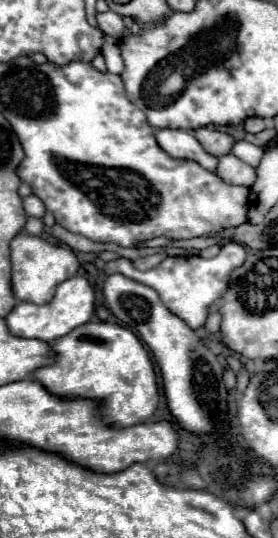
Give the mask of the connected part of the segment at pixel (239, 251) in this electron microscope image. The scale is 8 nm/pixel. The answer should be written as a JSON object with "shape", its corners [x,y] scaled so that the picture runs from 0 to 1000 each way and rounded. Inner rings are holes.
{"shape":[[[813,450],[799,454],[799,468],[755,483],[727,480],[727,476],[604,476],[597,483],[583,483],[561,498],[540,502],[496,502],[468,483],[453,480],[417,480],[403,487],[381,487],[374,494],[374,509],[439,509],[460,513],[482,524],[525,528],[540,535],[554,535],[576,550],[576,558],[590,561],[590,569],[640,591],[655,591],[683,610],[727,610],[748,587],[748,572],[763,561],[777,561],[791,554],[791,546],[806,546],[806,532],[820,532],[820,509],[849,498],[871,494],[885,480],[885,461],[856,450]]]}

